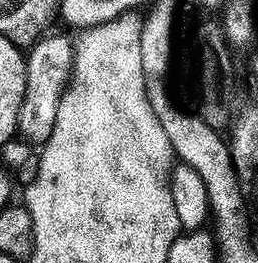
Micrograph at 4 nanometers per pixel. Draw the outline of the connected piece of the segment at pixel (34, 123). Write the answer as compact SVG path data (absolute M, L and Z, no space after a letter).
M42 36L28 50L25 59L25 98L17 116L17 128L20 136L30 137L37 143L45 142L51 135L59 111L61 94L68 86L69 78L73 75L74 42L68 41L65 37L49 36Z

